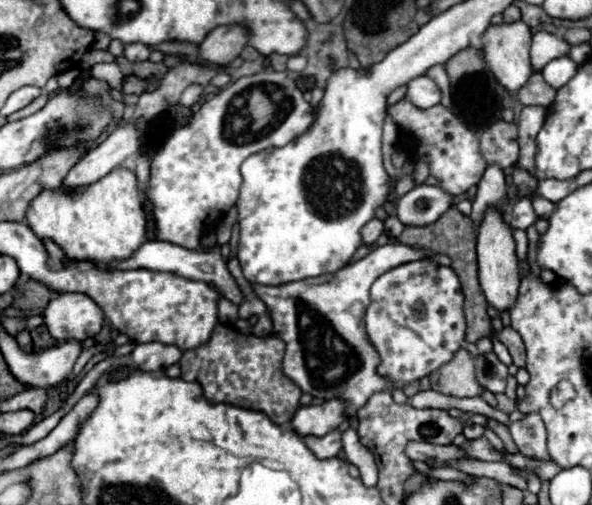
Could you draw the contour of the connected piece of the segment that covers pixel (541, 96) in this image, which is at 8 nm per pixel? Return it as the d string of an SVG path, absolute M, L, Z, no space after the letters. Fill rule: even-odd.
M535 71L529 77L527 85L523 85L523 89L519 89L519 93L515 97L521 105L549 107L549 103L553 103L553 99L555 99L555 89L551 87L551 91L549 91L549 83L543 79L543 75L539 71ZM549 93L551 93L551 99L549 99Z

